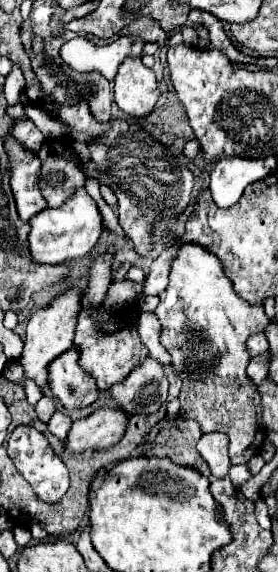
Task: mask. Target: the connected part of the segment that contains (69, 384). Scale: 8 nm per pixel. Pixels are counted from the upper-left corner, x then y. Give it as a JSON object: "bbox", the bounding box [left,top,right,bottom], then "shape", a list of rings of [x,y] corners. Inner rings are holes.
{"bbox":[49,349,99,409],"shape":[[[69,349],[49,365],[49,389],[65,409],[83,409],[99,397],[95,379],[79,367],[77,359],[77,349]]]}

